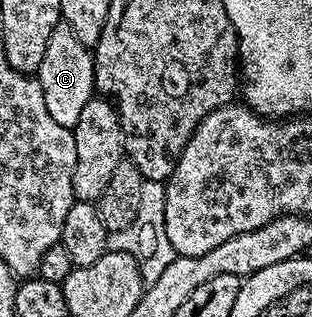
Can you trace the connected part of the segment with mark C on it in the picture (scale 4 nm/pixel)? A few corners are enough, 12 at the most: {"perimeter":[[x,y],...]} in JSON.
{"perimeter":[[63,22],[35,79],[59,126],[94,99],[92,51]]}

